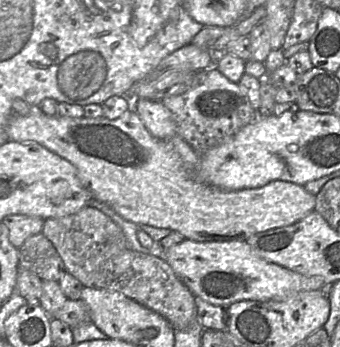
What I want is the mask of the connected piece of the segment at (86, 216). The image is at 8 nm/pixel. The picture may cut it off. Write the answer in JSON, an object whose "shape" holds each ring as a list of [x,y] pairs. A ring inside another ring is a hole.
{"shape":[[[89,205],[68,216],[46,219],[41,233],[55,247],[64,264],[64,270],[78,279],[84,287],[94,287],[100,266],[127,249],[122,229],[107,215]]]}

